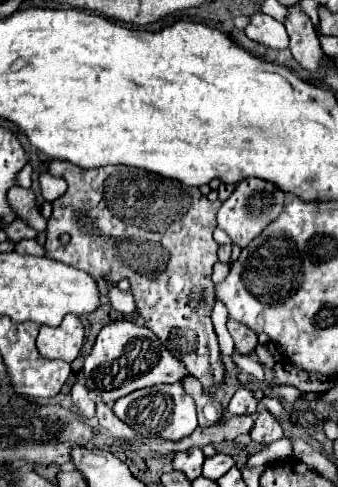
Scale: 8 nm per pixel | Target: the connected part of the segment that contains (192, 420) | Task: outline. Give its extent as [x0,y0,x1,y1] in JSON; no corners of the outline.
[114,384,196,440]

